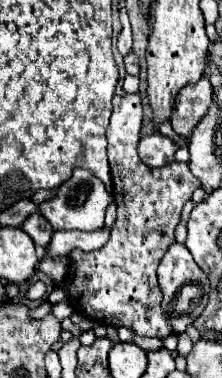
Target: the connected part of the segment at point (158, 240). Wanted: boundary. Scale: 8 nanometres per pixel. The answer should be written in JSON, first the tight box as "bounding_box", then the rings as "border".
{"bounding_box":[64,94,200,338],"border":[[[124,94],[120,106],[114,108],[108,138],[108,158],[114,182],[114,200],[118,218],[110,230],[110,240],[94,252],[74,250],[70,254],[70,270],[64,290],[70,294],[68,302],[90,320],[106,326],[128,326],[138,336],[166,338],[172,334],[168,320],[160,308],[162,292],[158,286],[158,264],[168,246],[176,242],[174,228],[180,222],[184,204],[200,188],[200,180],[192,176],[188,164],[170,162],[162,168],[148,168],[136,152],[142,126],[142,102],[138,94]]]}

